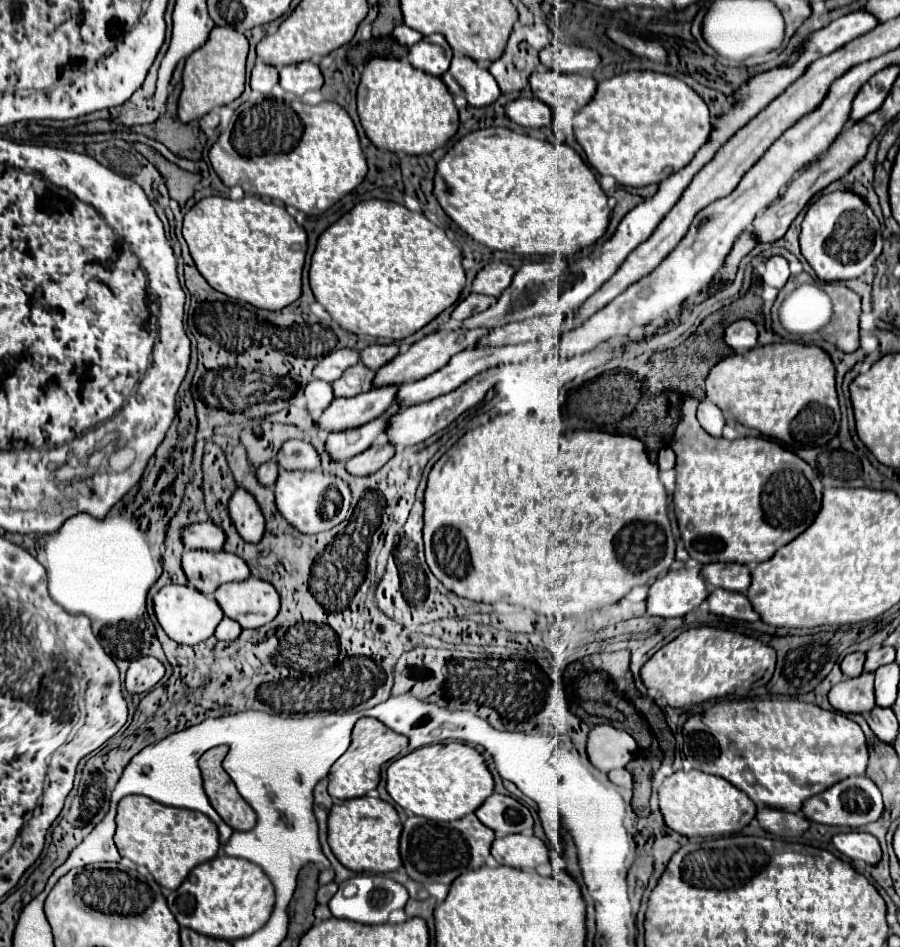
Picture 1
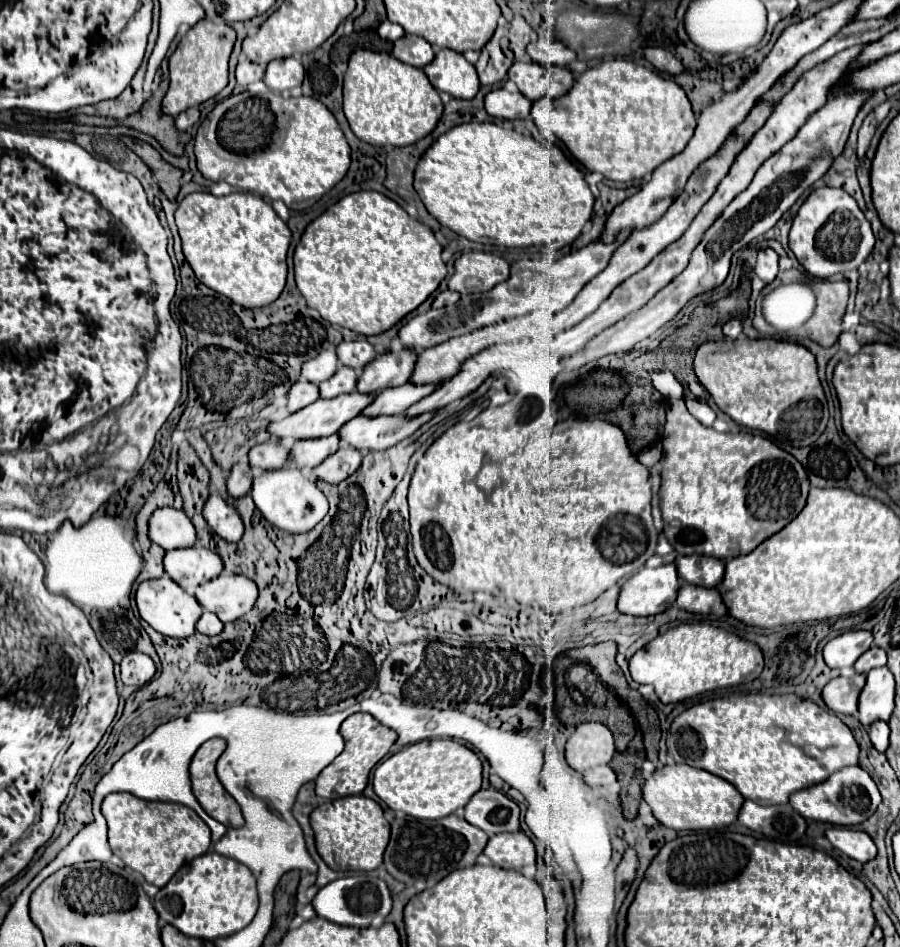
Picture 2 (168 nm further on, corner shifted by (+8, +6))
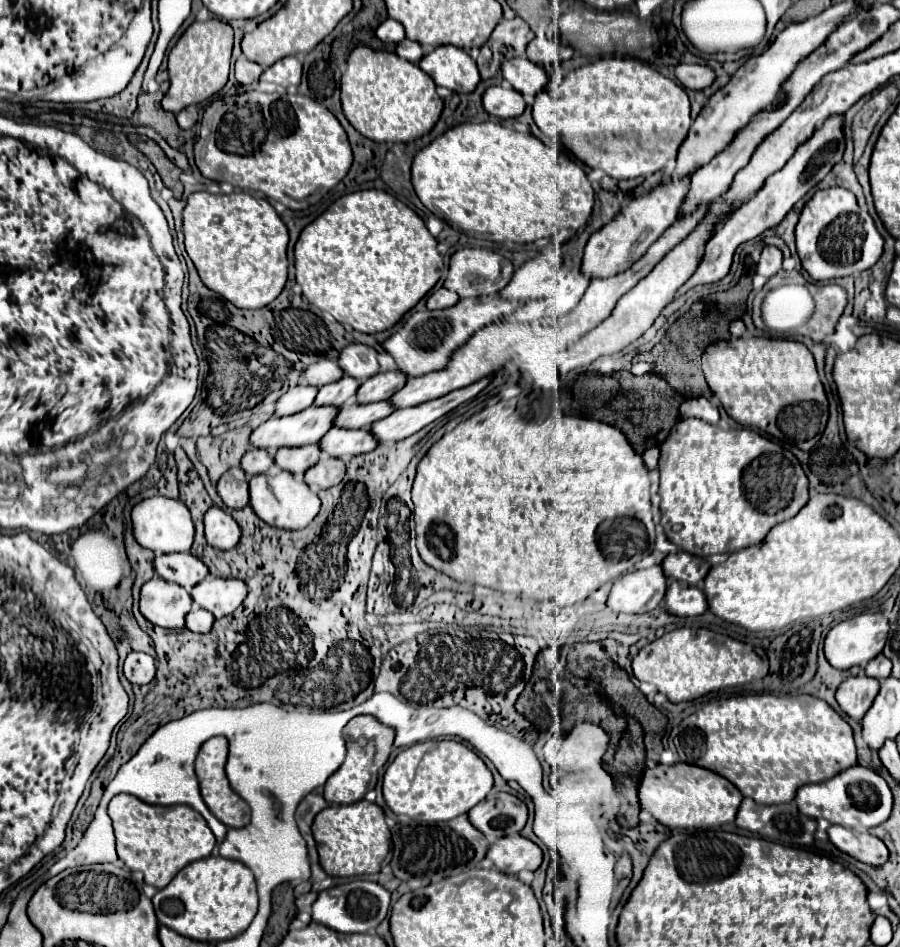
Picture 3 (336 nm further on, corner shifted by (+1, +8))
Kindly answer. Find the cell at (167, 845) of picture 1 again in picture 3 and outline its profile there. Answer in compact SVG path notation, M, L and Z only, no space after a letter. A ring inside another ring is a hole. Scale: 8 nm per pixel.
M118 794L110 800L108 814L114 822L114 834L116 834L116 850L118 858L134 872L144 874L144 882L156 888L164 888L186 864L208 858L216 846L216 838L204 818L192 810L190 806L154 806L138 800L132 794Z

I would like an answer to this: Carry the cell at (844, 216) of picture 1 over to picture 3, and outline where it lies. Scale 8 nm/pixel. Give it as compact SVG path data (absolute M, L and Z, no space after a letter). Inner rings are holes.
M846 188L818 190L802 208L796 224L796 250L802 268L812 280L834 280L842 276L856 276L872 268L882 254L882 236L878 234L872 216L862 210L856 196Z

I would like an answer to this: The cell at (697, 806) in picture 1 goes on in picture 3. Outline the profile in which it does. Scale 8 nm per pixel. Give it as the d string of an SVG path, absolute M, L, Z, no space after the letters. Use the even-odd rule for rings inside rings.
M656 764L646 768L638 784L640 808L650 812L666 828L712 828L732 822L742 802L740 790L726 778L692 764Z

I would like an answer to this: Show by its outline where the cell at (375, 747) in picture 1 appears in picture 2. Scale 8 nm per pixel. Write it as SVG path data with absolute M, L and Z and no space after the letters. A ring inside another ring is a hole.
M361 712L351 714L349 718L343 720L341 736L345 738L343 752L317 776L315 792L321 798L341 798L349 794L361 794L363 788L367 786L371 768L389 752L389 748L397 740L397 732L393 732L387 726L381 726L371 714L361 714Z

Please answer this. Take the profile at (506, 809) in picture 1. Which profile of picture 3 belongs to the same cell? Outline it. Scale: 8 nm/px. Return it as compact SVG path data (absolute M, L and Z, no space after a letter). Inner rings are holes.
M500 792L486 798L482 804L476 804L468 818L474 828L478 828L490 844L502 836L516 836L528 818L528 808L522 800L512 794Z

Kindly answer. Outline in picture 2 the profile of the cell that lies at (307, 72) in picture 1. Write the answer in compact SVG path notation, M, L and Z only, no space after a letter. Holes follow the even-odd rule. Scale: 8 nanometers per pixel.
M281 58L269 62L263 80L271 90L285 92L295 86L301 86L303 78L305 78L305 68L297 58Z

